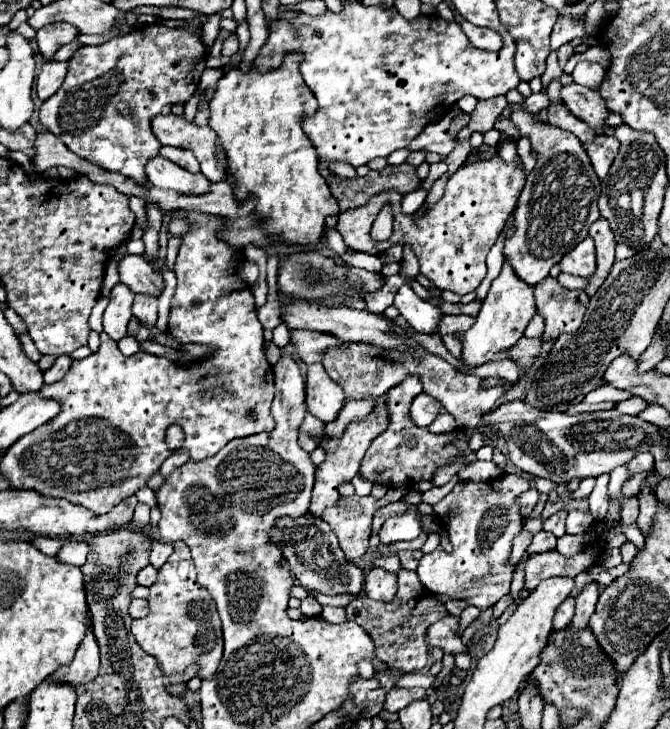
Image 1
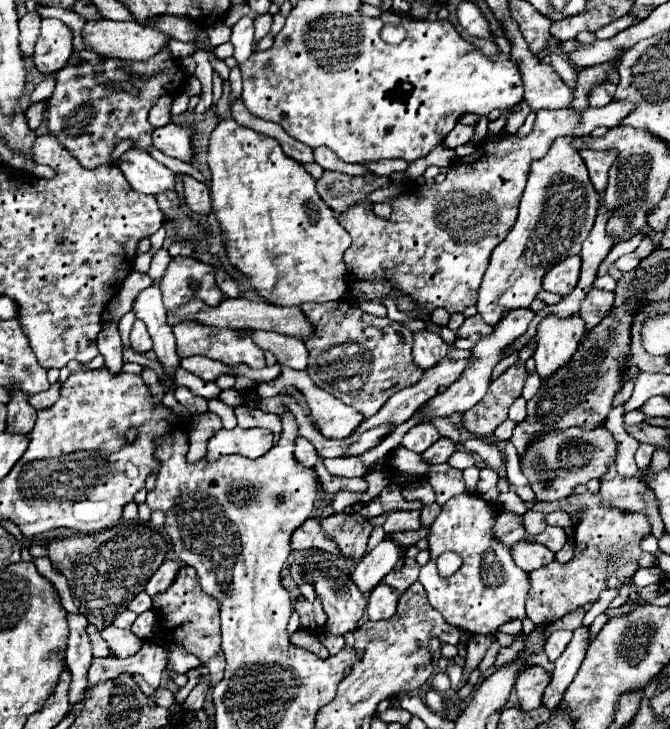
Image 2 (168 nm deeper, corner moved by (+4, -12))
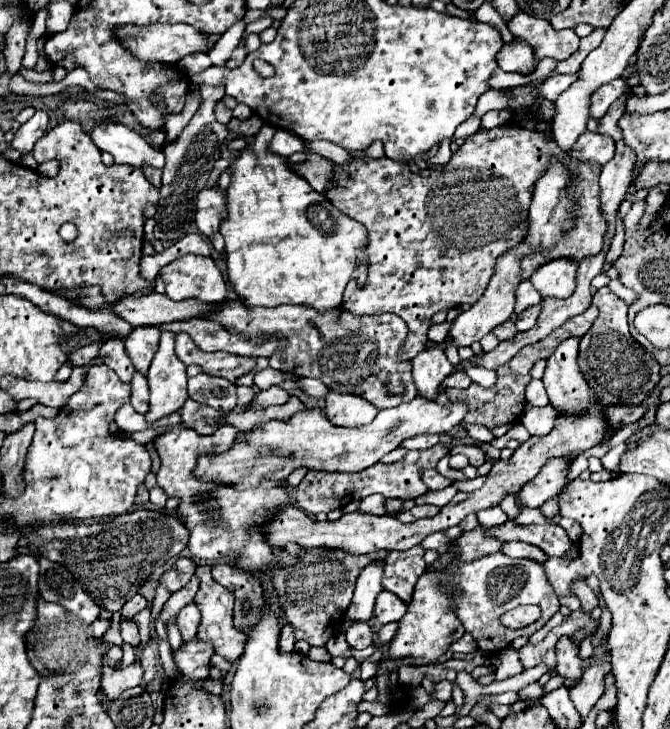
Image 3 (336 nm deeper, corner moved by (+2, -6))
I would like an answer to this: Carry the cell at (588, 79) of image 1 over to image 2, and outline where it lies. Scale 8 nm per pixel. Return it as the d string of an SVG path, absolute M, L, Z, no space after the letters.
M604 82L604 84L598 84L596 88L592 88L590 90L590 96L588 96L588 104L592 106L592 108L602 108L602 106L606 106L608 102L612 102L612 94L614 94L614 90L616 90L616 86L612 84L612 82Z

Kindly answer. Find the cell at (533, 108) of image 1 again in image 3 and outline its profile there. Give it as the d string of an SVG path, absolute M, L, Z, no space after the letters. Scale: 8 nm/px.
M510 42L506 46L502 46L502 50L496 54L496 62L498 62L498 68L502 68L504 72L530 72L532 70L532 62L534 62L534 56L532 56L532 50L526 42Z

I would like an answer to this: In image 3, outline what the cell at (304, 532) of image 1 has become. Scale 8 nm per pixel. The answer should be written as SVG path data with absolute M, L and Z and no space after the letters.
M358 622L358 624L352 624L352 626L348 628L348 632L346 632L346 640L348 640L348 644L350 644L352 648L362 650L362 648L366 648L366 646L372 644L374 636L372 636L372 630L370 630L368 624Z

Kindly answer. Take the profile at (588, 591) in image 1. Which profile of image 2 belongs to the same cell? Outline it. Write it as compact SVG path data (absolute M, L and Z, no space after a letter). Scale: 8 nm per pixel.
M578 626L574 630L570 644L562 652L562 656L554 662L556 668L554 668L552 680L544 692L544 698L542 698L542 702L548 710L552 710L560 702L564 688L568 688L568 684L572 682L572 676L576 676L576 672L578 672L578 668L584 660L584 654L586 654L586 646L588 646L588 634L590 634L588 630L590 630L588 626Z

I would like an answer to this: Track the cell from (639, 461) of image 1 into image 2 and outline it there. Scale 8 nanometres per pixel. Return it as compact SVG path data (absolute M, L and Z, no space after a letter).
M640 444L638 446L634 458L636 458L636 464L638 464L638 470L640 472L644 472L648 468L650 458L652 458L652 452L654 452L654 446L650 446L650 444Z

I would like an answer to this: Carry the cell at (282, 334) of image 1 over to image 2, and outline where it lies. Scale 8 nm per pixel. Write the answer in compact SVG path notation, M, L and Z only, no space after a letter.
M281 365L280 376L276 380L270 380L270 382L262 382L256 392L260 398L274 397L281 393L281 389L286 388L286 386L294 386L298 388L306 402L308 402L308 408L310 408L310 418L314 422L314 426L326 436L326 438L346 438L354 432L354 428L364 420L364 416L360 412L356 412L352 406L346 406L344 402L336 400L330 392L324 392L322 388L316 388L316 384L312 384L312 378L308 376L308 372L304 370L294 370L285 365Z

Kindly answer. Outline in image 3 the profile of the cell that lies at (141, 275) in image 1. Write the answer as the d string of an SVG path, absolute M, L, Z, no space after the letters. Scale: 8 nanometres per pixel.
M162 332L160 348L152 360L148 372L148 388L150 388L150 408L144 414L148 424L158 422L158 418L180 412L186 394L186 366L174 354L174 338L172 332Z

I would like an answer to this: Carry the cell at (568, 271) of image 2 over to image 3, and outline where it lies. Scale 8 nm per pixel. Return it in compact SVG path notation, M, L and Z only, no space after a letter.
M554 260L540 266L530 282L542 298L568 298L576 286L576 268L572 260Z

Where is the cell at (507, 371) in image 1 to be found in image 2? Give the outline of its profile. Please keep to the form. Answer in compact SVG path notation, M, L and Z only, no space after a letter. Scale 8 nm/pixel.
M520 396L520 398L510 406L510 420L520 422L520 420L524 420L524 416L526 416L526 400Z

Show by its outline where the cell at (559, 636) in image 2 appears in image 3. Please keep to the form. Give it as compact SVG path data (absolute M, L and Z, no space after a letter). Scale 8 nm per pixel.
M560 638L556 648L556 672L568 680L578 680L582 676L582 666L578 658L578 646L570 638Z

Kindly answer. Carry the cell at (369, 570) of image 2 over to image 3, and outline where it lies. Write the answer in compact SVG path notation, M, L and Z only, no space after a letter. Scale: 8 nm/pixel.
M382 562L368 564L362 570L362 574L356 582L354 600L352 600L350 608L346 610L346 626L344 628L348 628L354 622L368 622L372 618L376 596L382 592L382 584L380 584L382 570L384 570Z

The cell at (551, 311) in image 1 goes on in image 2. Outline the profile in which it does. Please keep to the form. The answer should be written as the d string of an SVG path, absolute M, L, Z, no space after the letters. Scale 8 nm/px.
M552 314L544 316L538 324L538 346L534 354L540 378L550 376L572 358L584 332L584 320L578 314L568 318L556 318Z

